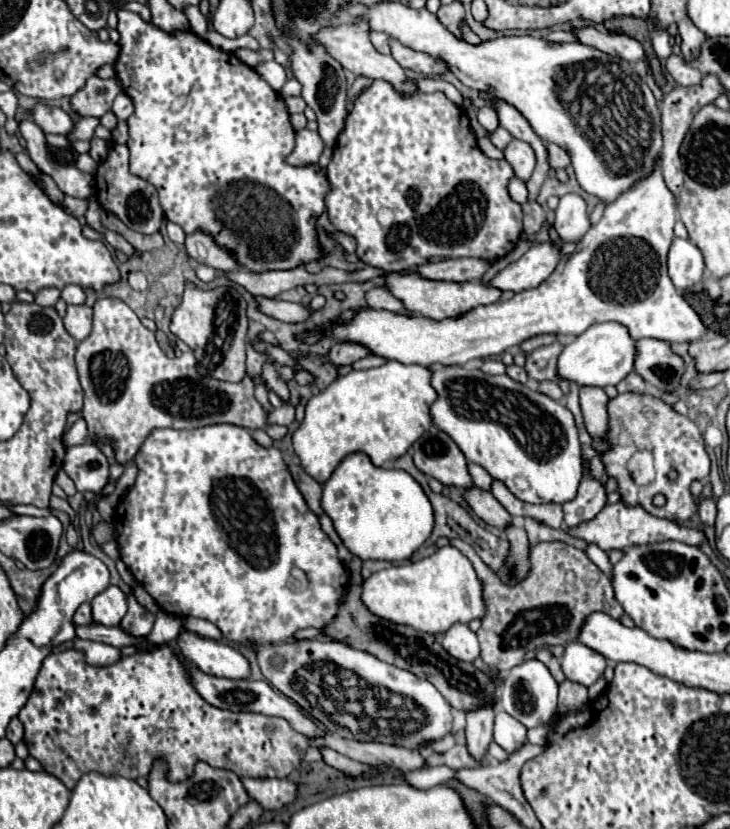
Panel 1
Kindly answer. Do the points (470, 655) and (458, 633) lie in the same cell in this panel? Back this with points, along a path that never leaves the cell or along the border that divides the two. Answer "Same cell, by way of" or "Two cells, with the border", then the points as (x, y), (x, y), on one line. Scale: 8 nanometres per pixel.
Same cell, by way of (473, 651)

